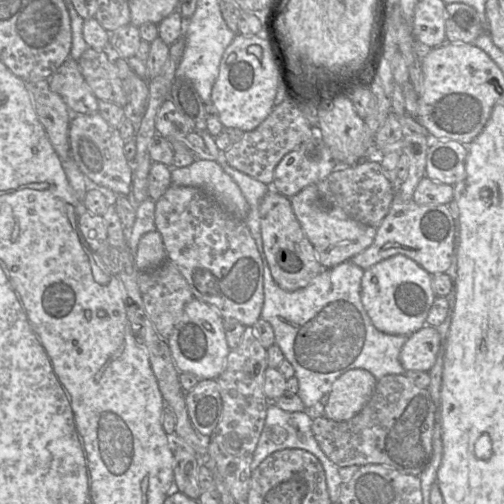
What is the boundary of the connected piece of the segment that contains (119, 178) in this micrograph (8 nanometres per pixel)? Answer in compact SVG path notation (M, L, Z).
M99 113L73 114L69 126L70 157L87 180L117 194L130 195L133 167L124 154L124 142L118 129L109 125Z

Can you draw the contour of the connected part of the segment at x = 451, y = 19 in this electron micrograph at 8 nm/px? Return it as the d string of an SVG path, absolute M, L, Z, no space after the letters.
M464 3L445 6L445 36L447 42L473 44L485 32L477 11Z

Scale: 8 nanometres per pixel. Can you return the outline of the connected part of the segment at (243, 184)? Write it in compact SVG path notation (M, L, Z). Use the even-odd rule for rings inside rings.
M207 130L196 133L203 138L207 149L192 156L195 159L216 161L237 183L249 205L244 222L256 242L263 264L264 301L261 318L271 324L275 344L295 369L295 377L299 381L297 394L305 407L313 407L324 395L329 395L336 379L352 369L365 369L377 380L386 375L405 375L406 370L401 365L399 355L408 336L386 334L372 324L361 302L364 269L348 260L333 268L322 267L320 274L304 288L291 292L281 289L271 275L260 229L260 203L272 185L264 184L229 166L224 157L225 151L219 150L215 138Z

